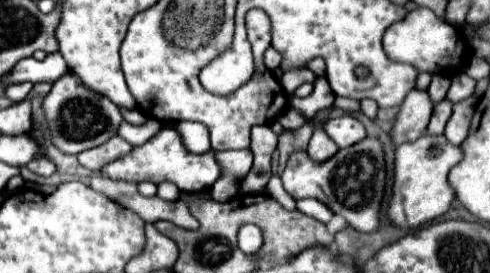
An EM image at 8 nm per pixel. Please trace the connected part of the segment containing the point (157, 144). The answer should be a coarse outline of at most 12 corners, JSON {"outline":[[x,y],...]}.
{"outline":[[162,128],[102,174],[208,192],[220,178],[214,150],[192,154]]}

